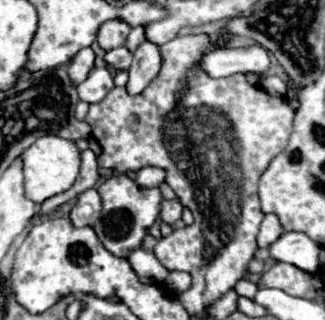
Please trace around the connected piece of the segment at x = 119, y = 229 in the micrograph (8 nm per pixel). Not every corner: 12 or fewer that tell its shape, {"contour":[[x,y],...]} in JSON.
{"contour":[[126,174],[98,184],[94,232],[126,258],[142,246],[162,204]]}

